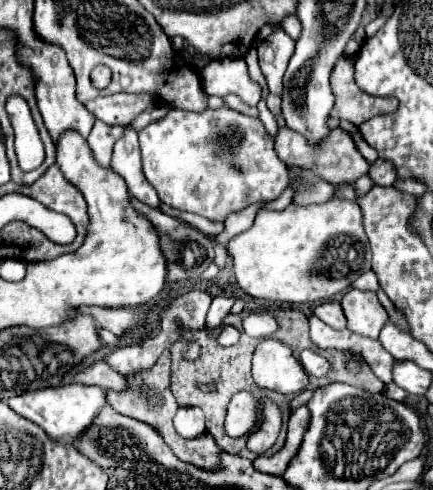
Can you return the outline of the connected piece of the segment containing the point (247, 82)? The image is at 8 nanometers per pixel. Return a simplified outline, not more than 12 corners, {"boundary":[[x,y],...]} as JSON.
{"boundary":[[218,58],[202,70],[204,92],[260,102],[244,58]]}

